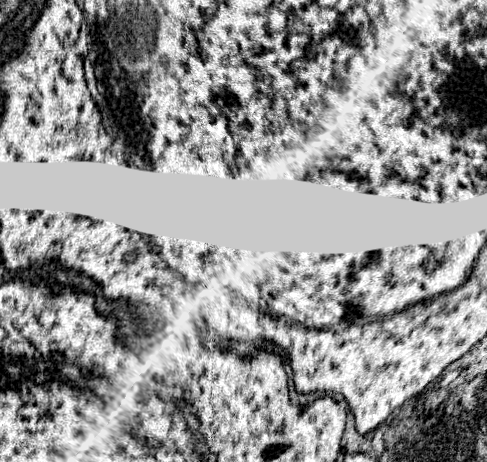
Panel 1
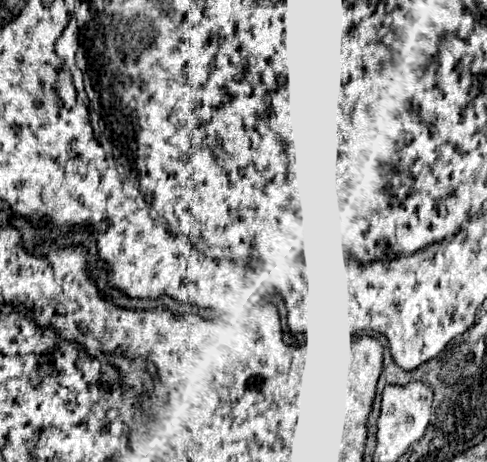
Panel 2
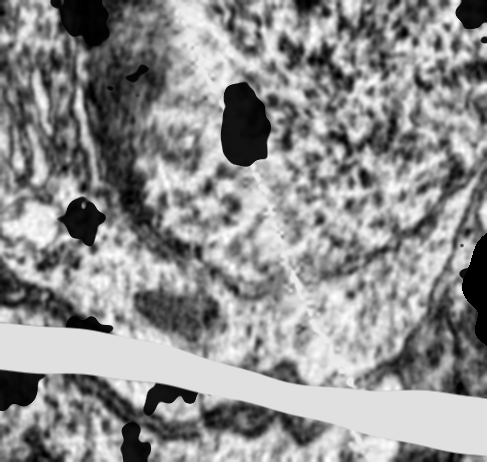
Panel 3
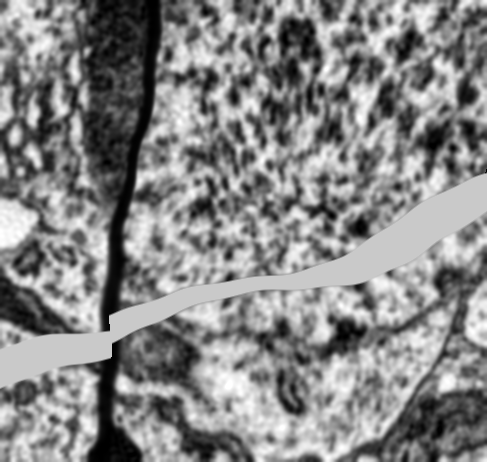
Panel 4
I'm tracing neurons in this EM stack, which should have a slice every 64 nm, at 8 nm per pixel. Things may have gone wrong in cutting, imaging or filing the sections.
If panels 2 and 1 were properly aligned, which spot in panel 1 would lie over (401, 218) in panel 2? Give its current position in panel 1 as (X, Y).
(389, 275)

